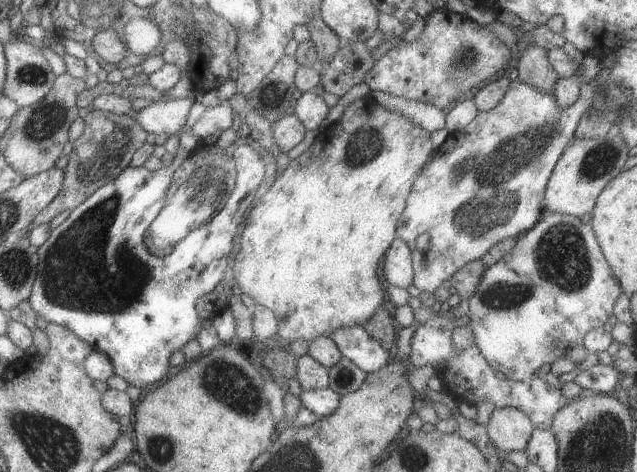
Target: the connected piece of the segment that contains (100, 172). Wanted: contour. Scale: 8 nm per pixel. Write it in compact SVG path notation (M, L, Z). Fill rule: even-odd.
M93 109L85 117L85 131L73 142L73 152L66 166L66 184L63 193L37 219L34 227L49 224L61 213L81 207L95 193L111 181L119 179L123 172L132 166L135 155L147 143L151 134L139 123L138 119L127 114L118 114Z

